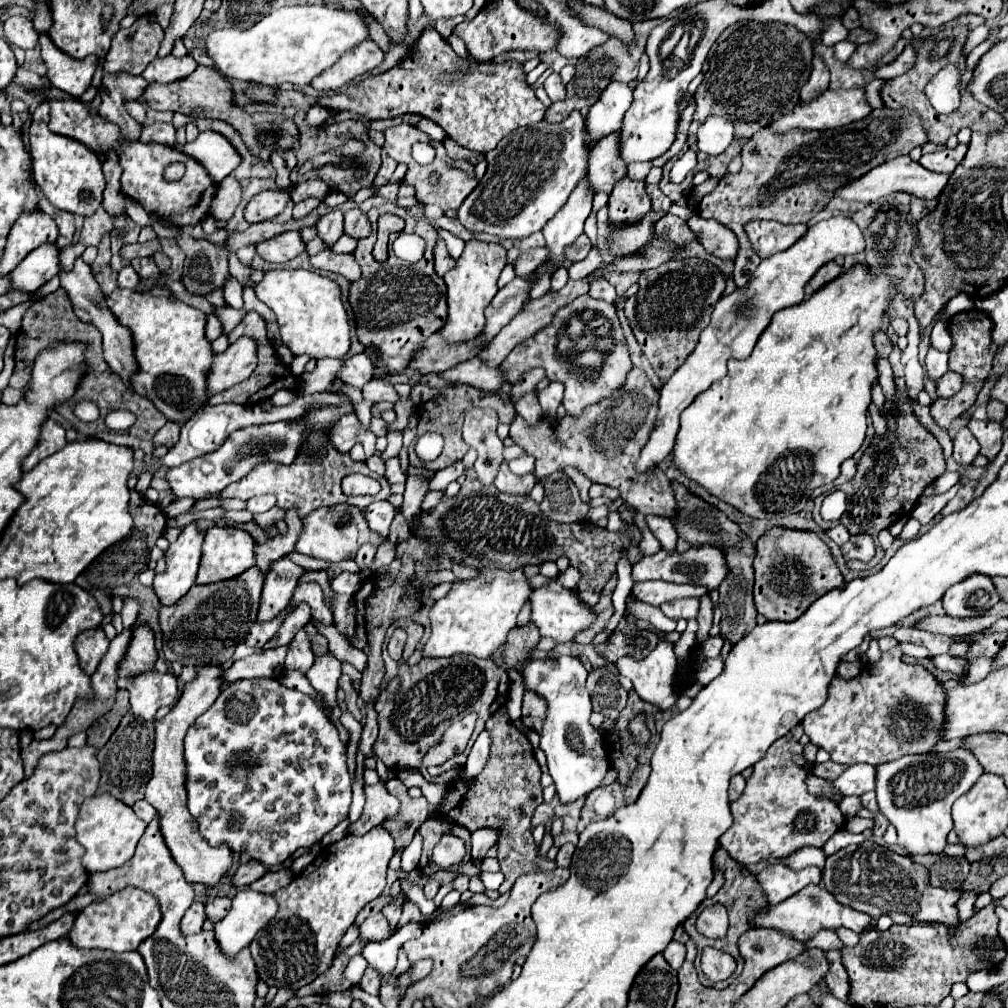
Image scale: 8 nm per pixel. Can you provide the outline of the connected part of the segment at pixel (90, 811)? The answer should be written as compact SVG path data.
M108 794L92 796L90 800L82 804L80 816L76 820L78 842L86 848L82 864L90 872L106 872L110 868L118 868L126 864L134 856L136 844L142 838L144 830L146 830L146 824L124 802L118 802L116 798L110 798Z

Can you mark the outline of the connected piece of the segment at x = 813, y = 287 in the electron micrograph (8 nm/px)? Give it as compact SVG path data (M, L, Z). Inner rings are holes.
M828 262L826 266L822 266L822 270L818 270L818 274L814 274L814 278L806 284L806 298L810 298L814 292L818 292L822 286L836 280L838 276L842 276L842 268L836 262Z

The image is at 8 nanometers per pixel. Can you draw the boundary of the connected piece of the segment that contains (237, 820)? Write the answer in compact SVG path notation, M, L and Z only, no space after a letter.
M274 678L228 684L218 700L190 726L184 738L184 764L188 810L198 822L202 838L210 846L224 844L234 854L248 852L266 866L282 864L298 848L310 848L348 818L352 774L336 726L314 698L286 688Z

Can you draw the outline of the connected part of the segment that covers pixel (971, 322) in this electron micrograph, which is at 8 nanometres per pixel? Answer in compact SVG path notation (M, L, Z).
M966 310L966 312L960 312L956 316L952 316L948 320L948 330L952 334L952 348L950 348L950 360L948 360L948 368L958 372L962 376L962 388L958 394L950 396L950 398L942 398L942 400L936 400L932 404L932 418L938 422L938 426L946 428L956 416L964 414L976 400L980 388L984 386L984 380L986 376L990 374L990 368L992 368L992 358L994 354L990 352L990 330L992 330L992 320L988 318L986 312L982 310Z

